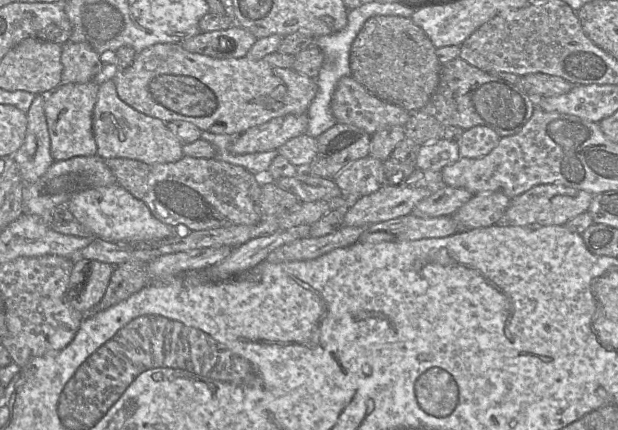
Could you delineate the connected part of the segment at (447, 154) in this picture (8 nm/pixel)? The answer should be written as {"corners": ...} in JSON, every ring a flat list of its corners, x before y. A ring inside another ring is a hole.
{"corners":[[442,138,420,146,416,168,441,171,445,166,456,162,460,158,458,142]]}

